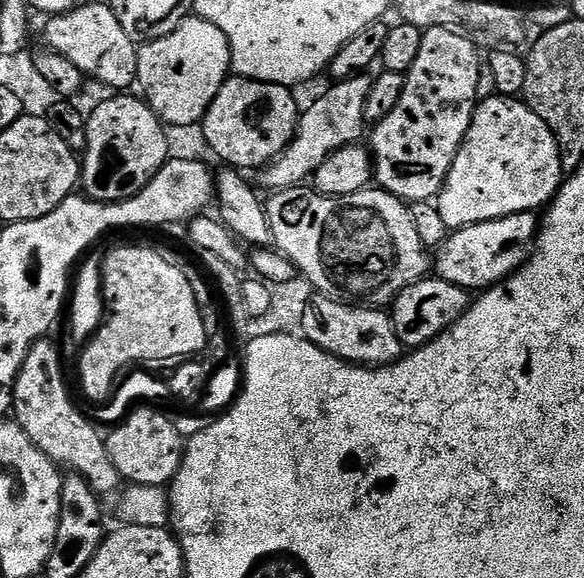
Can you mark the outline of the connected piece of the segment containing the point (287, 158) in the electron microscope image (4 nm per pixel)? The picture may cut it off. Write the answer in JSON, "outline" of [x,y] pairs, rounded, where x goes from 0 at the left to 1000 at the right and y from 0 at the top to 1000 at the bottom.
{"outline":[[[616,125],[575,140],[575,149],[563,151],[527,190],[524,185],[514,196],[502,242],[449,296],[450,315],[459,322],[459,330],[493,329],[521,320],[563,268],[592,253],[606,253],[620,240],[615,237],[625,223],[625,173],[632,173],[632,152],[637,145],[637,137],[625,130],[627,126]]]}

